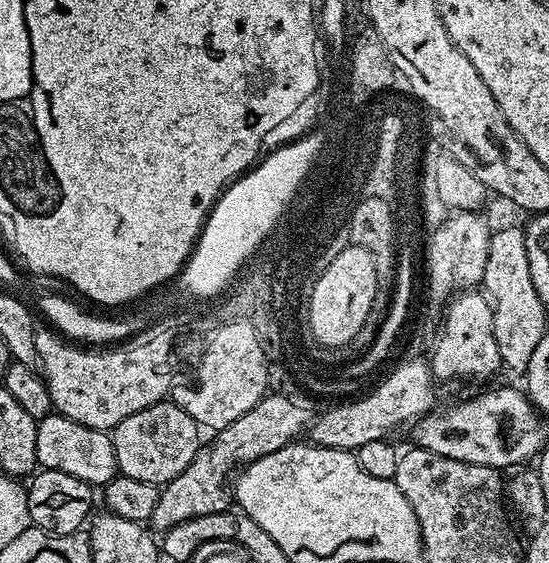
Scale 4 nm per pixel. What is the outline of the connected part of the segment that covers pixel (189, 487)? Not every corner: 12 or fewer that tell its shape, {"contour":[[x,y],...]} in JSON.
{"contour":[[268,393],[160,489],[162,532],[228,509],[240,464],[292,445],[313,414]]}

